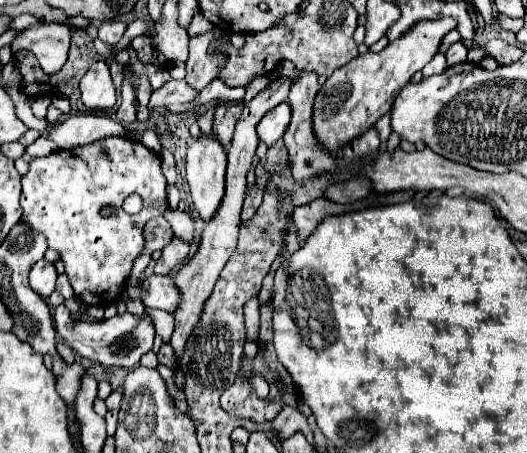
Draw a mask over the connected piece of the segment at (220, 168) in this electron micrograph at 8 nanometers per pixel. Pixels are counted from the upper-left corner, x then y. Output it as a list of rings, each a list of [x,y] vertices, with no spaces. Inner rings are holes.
[[[201,135],[187,151],[187,173],[185,179],[189,183],[191,189],[191,197],[193,197],[193,205],[199,213],[199,217],[203,219],[203,223],[209,223],[213,219],[213,215],[217,213],[223,195],[225,195],[225,169],[227,169],[227,155],[221,147],[221,143],[217,141],[217,137],[211,135]]]

